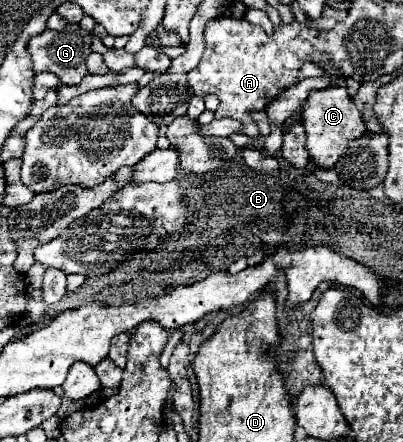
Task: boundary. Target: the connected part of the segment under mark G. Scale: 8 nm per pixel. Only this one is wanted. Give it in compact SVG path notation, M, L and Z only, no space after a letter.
M66 24L64 30L54 32L54 30L44 30L42 34L34 36L28 42L28 52L34 62L34 72L54 72L62 84L80 84L80 80L88 74L86 70L86 58L90 50L92 34L82 30L80 24Z

